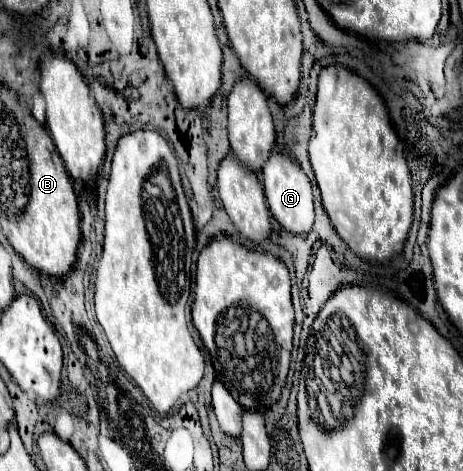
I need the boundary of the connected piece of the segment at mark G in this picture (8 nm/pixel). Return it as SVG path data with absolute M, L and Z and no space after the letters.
M272 152L266 166L262 168L262 186L270 212L278 220L278 224L290 234L306 236L314 224L314 206L312 206L312 186L300 164L284 156L282 152Z

